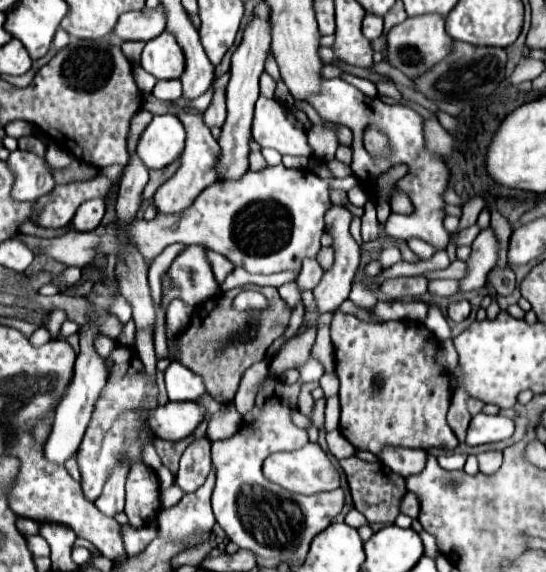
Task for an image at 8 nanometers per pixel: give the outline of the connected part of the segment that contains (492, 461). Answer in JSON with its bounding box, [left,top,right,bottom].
[477,452,503,474]

